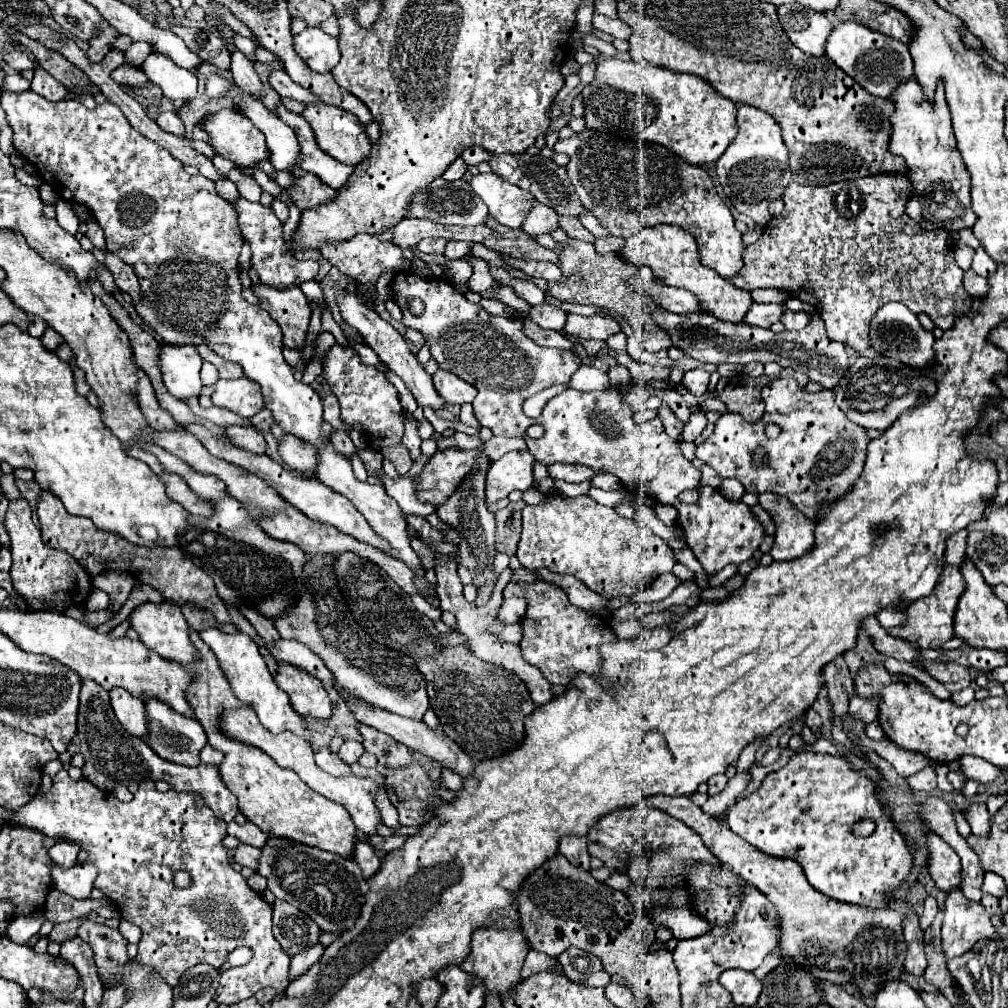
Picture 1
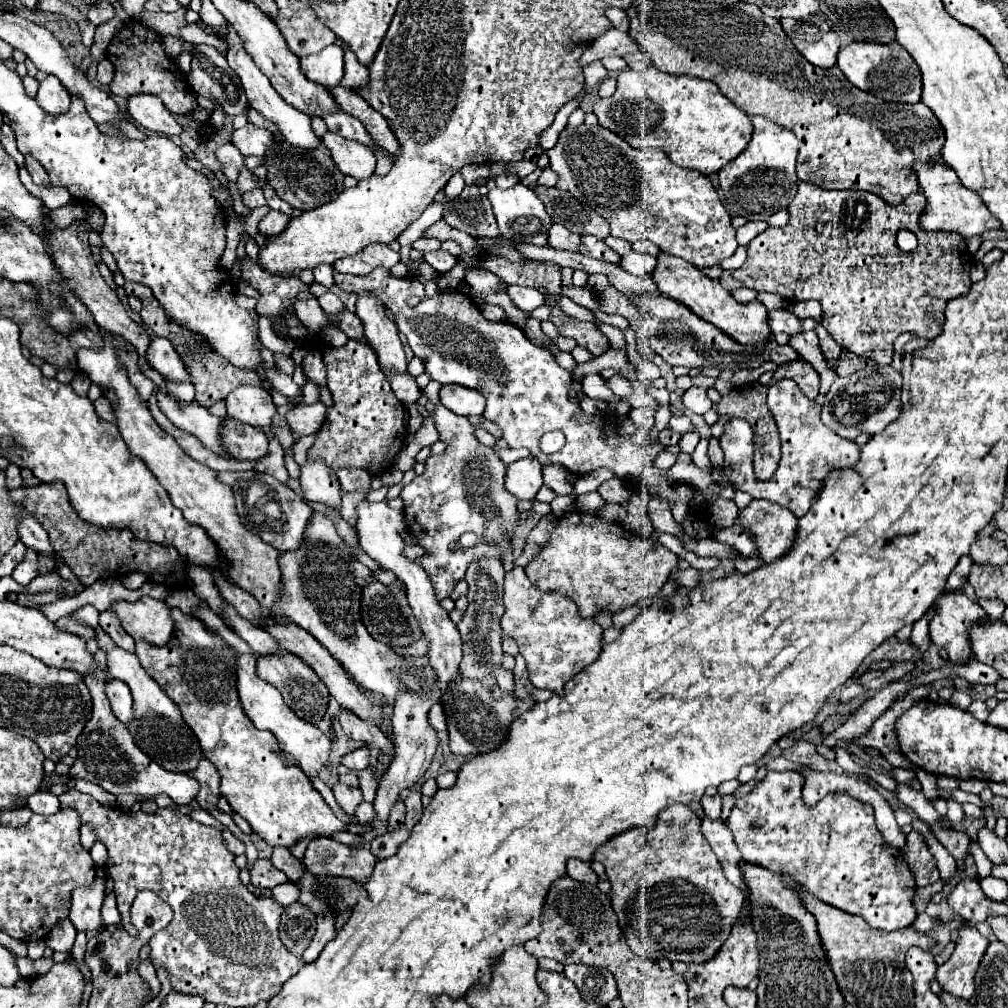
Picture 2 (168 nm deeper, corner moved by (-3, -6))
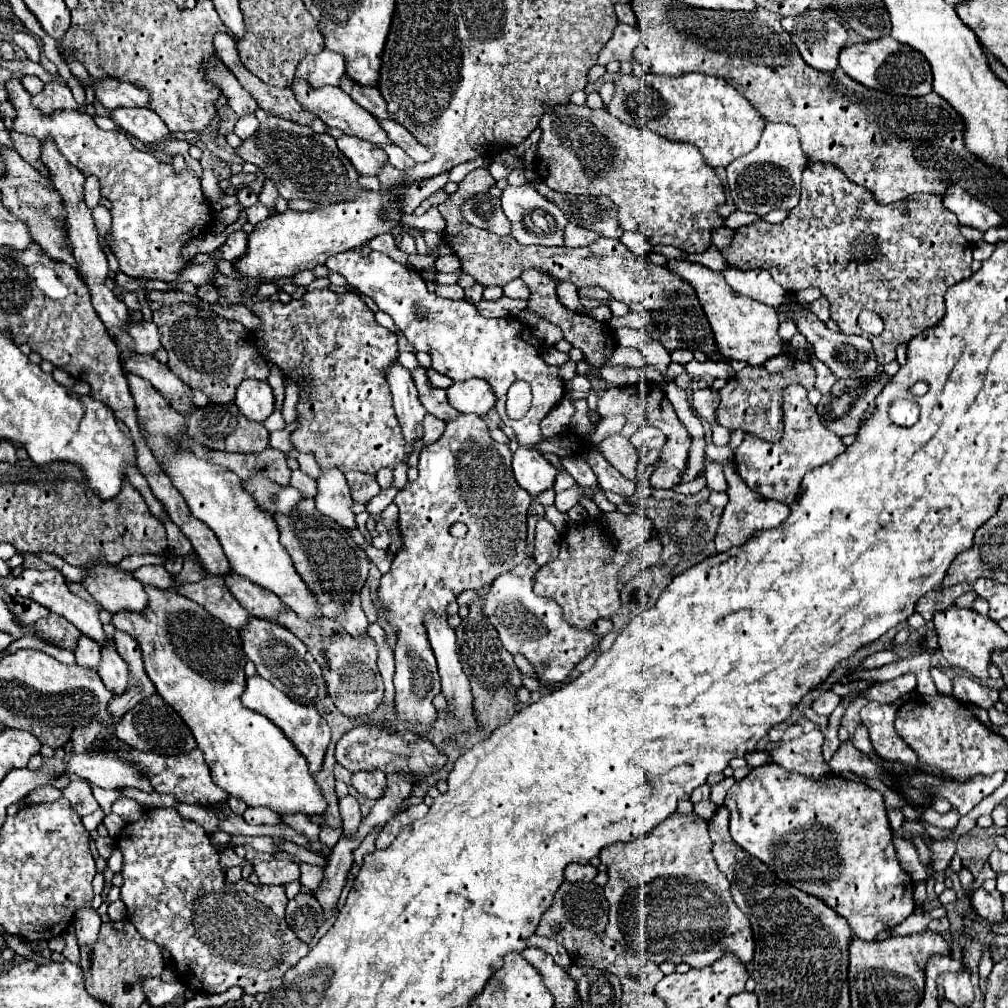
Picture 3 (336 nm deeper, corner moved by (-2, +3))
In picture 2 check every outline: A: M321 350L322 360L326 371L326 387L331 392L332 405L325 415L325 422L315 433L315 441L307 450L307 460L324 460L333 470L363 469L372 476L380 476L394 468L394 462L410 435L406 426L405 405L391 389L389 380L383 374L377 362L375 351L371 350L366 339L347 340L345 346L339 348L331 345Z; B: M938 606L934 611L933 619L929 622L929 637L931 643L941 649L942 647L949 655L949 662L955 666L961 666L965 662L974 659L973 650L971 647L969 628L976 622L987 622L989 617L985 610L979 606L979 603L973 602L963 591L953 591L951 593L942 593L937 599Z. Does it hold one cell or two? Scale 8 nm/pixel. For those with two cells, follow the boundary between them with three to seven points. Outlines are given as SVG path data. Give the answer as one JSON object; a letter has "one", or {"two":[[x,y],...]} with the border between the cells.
{"A":"one","B":"one"}

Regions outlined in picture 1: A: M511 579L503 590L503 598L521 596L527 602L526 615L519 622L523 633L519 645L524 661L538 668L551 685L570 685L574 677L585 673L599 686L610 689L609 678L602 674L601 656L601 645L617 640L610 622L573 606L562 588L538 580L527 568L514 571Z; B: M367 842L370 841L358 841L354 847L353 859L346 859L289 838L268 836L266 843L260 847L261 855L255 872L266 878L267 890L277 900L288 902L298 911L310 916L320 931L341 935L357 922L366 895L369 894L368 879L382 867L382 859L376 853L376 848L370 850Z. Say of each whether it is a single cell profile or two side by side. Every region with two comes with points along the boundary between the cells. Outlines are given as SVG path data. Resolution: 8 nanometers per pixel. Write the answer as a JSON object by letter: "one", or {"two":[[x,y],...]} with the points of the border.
{"A":"one","B":{"two":[[353,858],[361,868],[361,874],[367,881]]}}

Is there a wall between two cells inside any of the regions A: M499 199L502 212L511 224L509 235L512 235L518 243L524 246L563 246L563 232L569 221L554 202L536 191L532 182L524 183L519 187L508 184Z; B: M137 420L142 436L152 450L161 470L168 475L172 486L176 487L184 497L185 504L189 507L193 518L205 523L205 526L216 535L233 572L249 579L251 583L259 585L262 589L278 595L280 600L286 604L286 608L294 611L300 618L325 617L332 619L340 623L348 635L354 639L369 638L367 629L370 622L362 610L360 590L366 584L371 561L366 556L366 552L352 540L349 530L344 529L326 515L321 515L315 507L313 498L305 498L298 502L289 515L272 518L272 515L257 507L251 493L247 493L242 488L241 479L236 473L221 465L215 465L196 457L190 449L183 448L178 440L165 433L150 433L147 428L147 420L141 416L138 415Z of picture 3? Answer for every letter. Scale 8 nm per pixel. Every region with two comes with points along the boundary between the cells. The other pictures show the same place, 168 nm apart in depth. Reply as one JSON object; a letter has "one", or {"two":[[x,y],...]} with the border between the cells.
{"A":"one","B":{"two":[[275,518],[278,540],[290,557],[294,570],[315,599],[321,616]]}}

